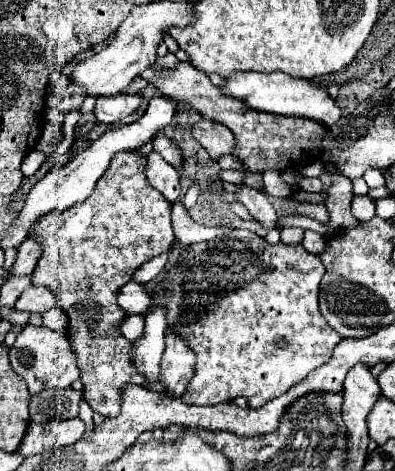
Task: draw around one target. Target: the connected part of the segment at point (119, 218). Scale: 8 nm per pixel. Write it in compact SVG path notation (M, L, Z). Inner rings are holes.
M138 151L116 153L116 157L110 161L110 169L106 169L106 173L98 179L94 193L86 201L64 211L46 213L30 227L28 233L28 237L36 239L42 247L42 255L32 273L32 285L48 287L56 295L60 307L66 311L70 323L68 339L70 345L74 345L74 353L78 357L80 379L84 383L84 399L92 407L92 411L100 413L102 417L114 417L120 413L122 389L126 389L126 385L148 385L148 379L136 371L136 365L132 361L132 343L126 341L126 337L122 337L120 333L120 323L124 321L126 313L118 307L116 295L122 285L132 279L134 271L142 263L164 251L170 251L174 243L174 231L170 223L172 203L148 183L146 161L146 155L140 155Z

